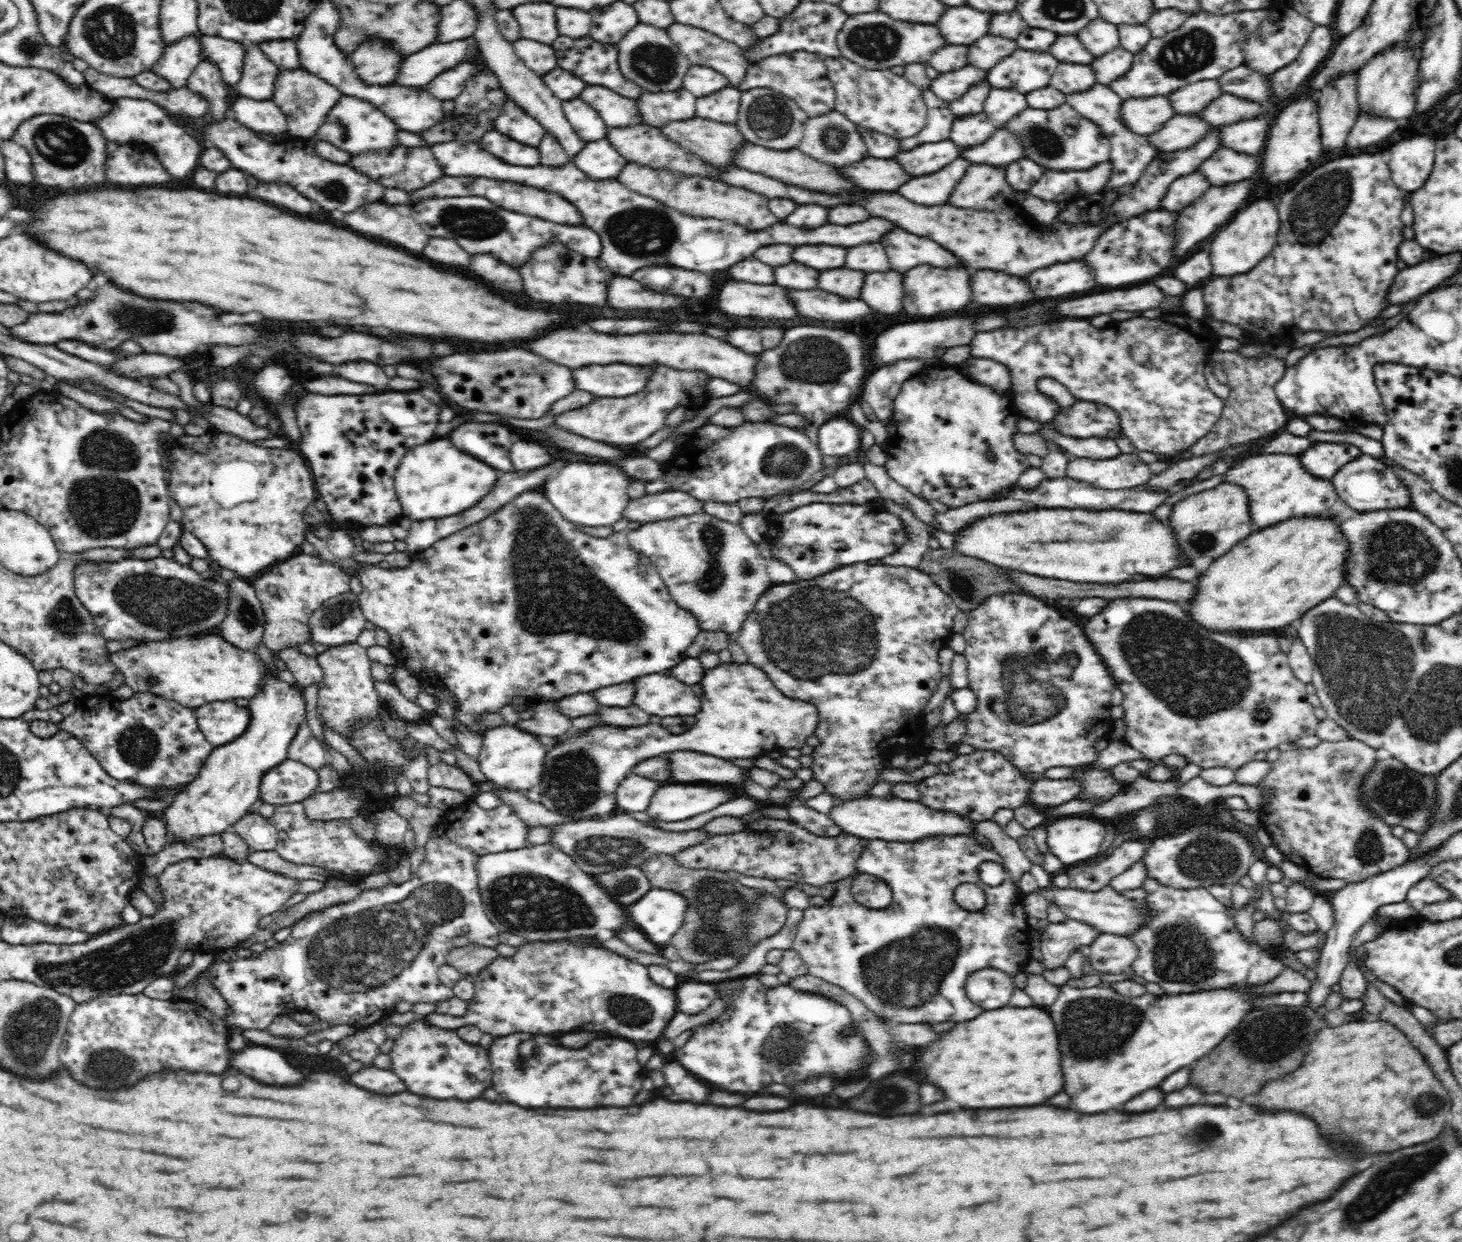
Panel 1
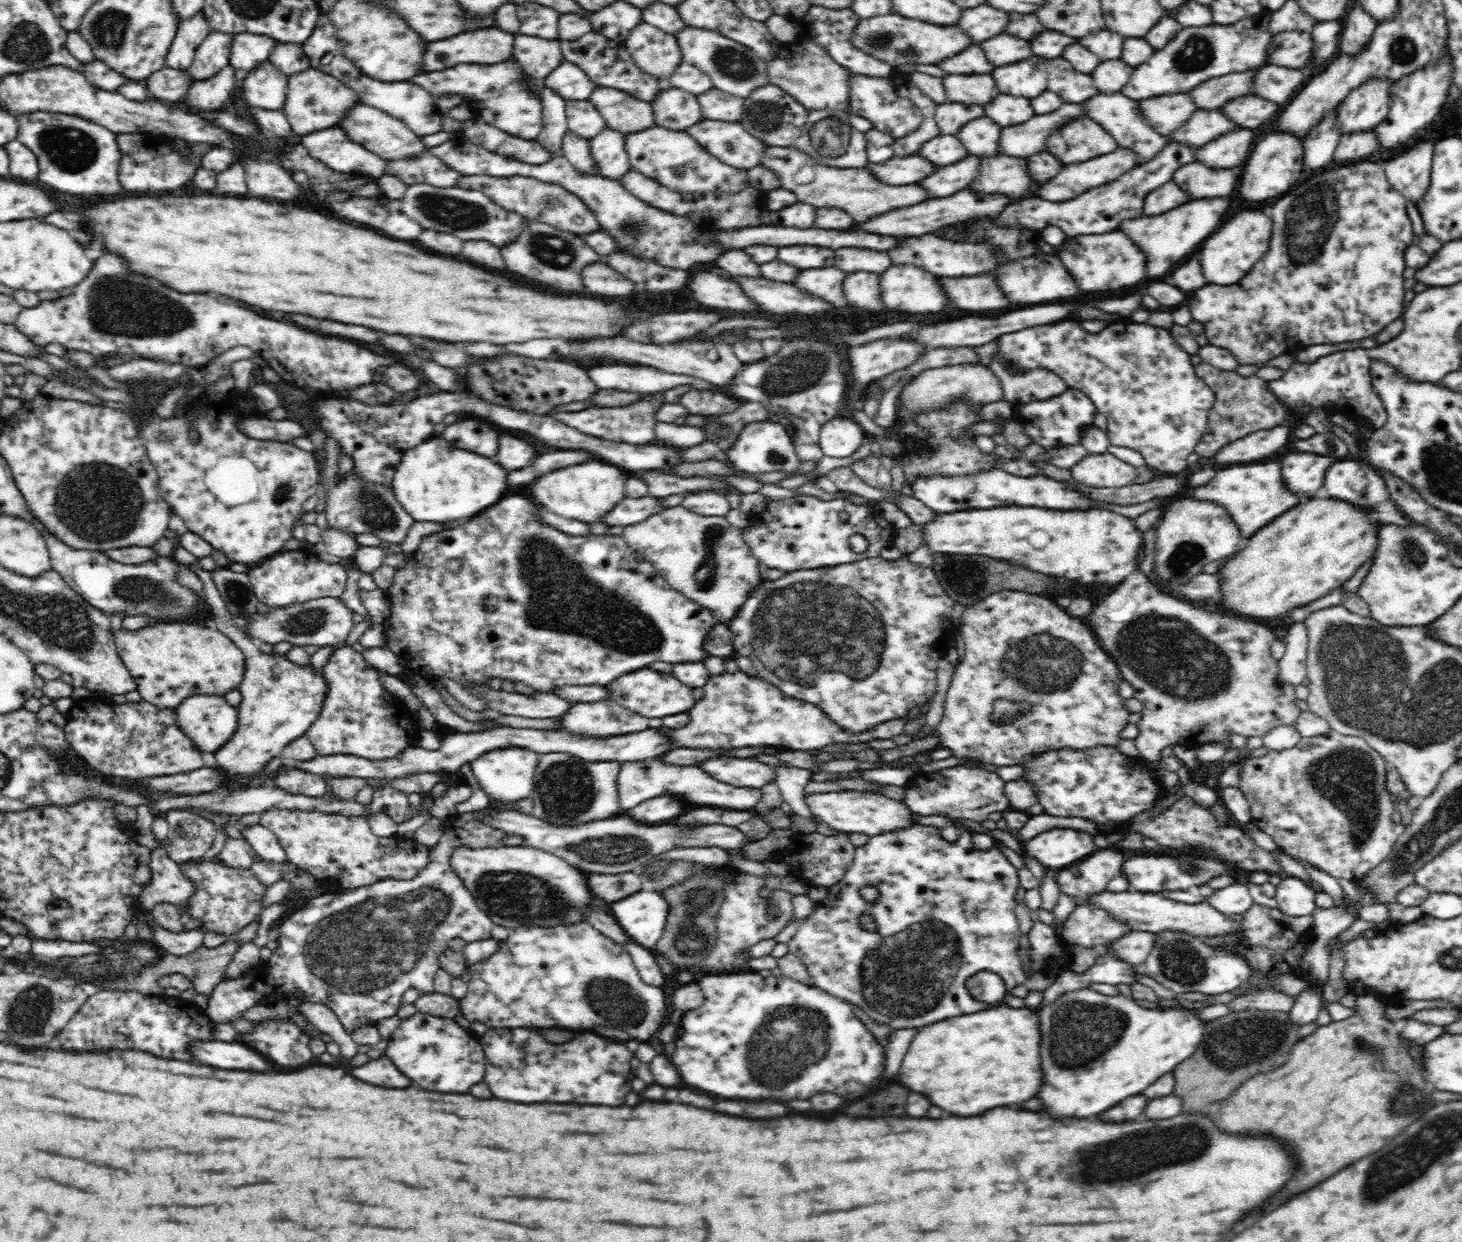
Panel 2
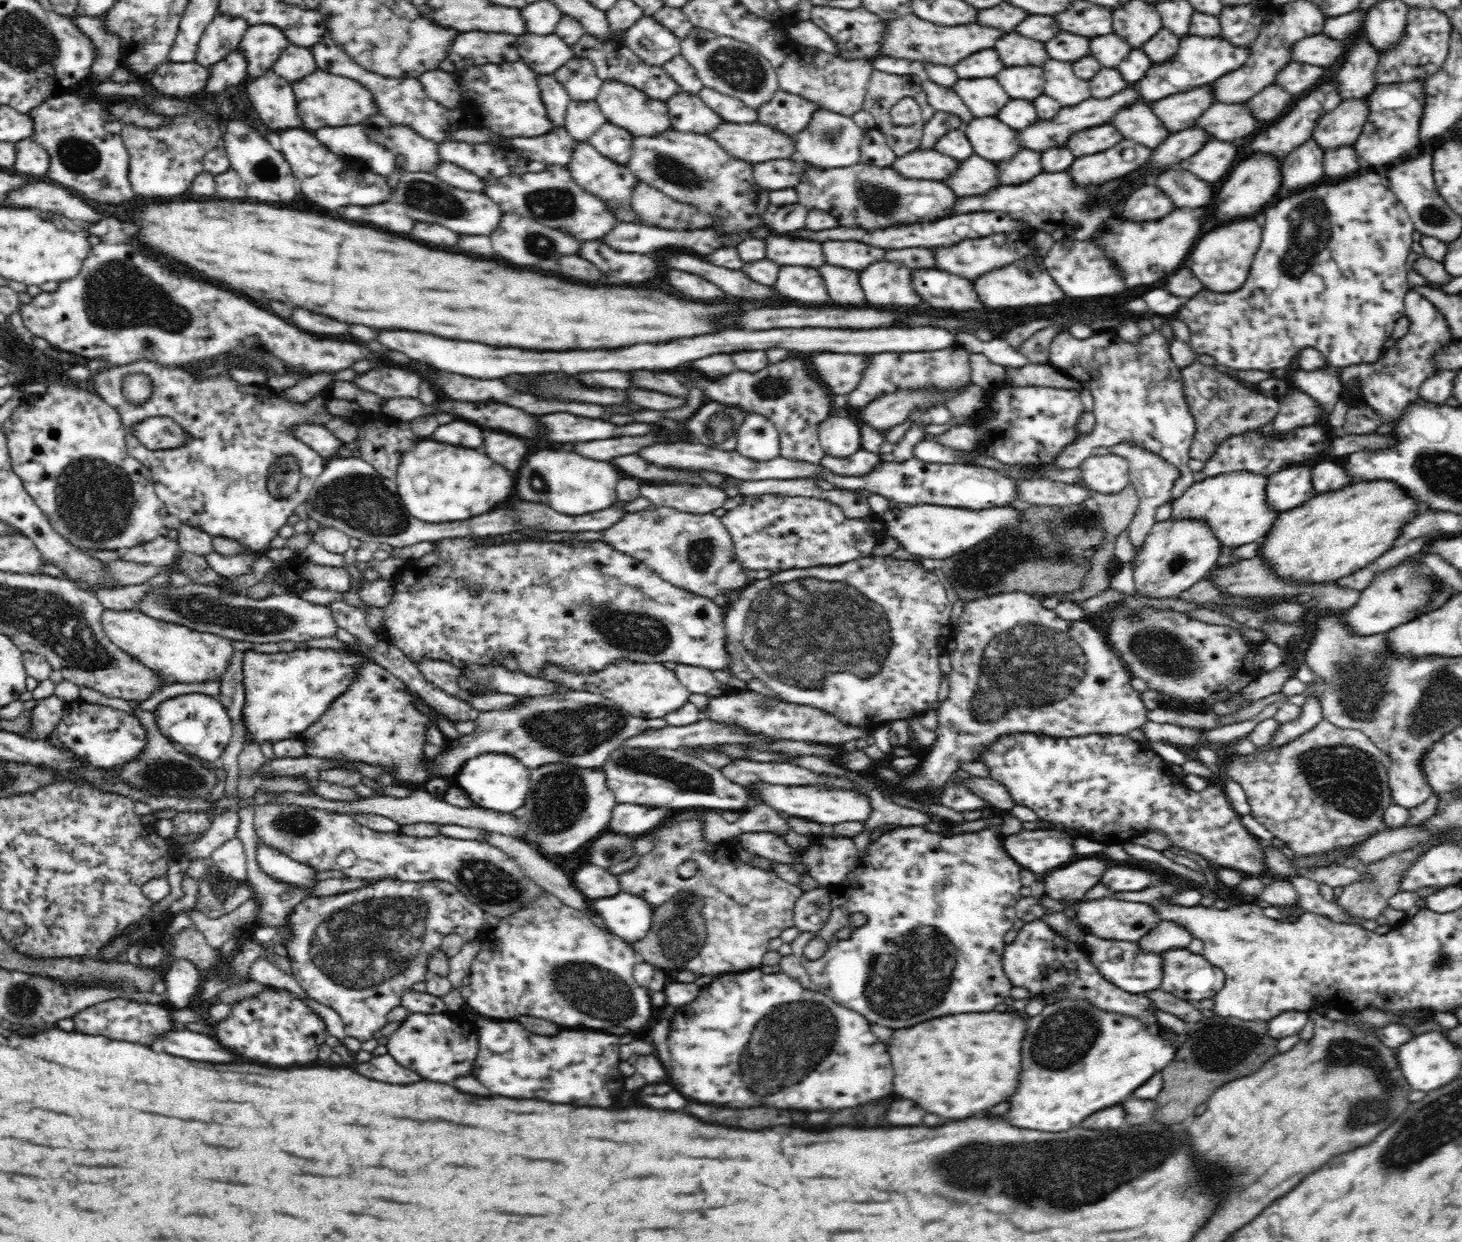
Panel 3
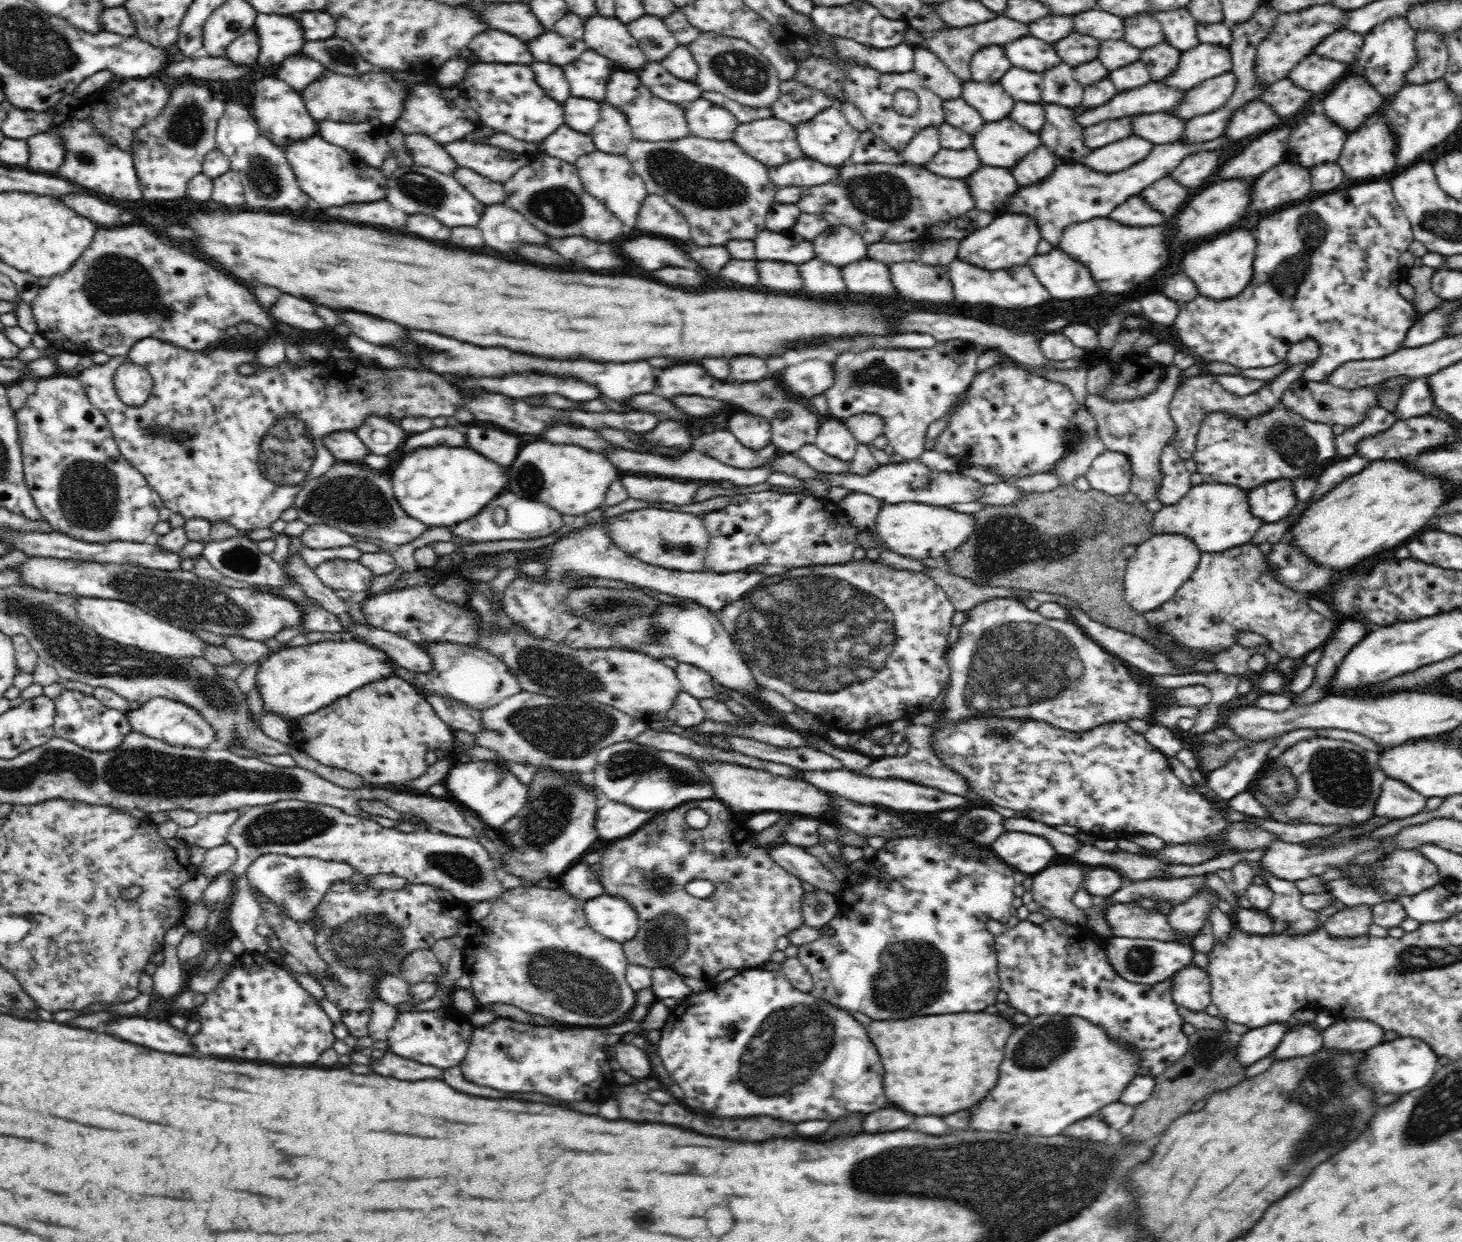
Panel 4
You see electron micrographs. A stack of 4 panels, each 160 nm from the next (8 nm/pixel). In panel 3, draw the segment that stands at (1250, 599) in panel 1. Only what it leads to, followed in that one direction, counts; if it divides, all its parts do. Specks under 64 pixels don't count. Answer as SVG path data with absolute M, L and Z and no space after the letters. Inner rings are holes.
M1384 479L1367 482L1357 480L1354 486L1316 494L1310 501L1279 513L1270 532L1259 541L1257 557L1264 560L1272 573L1286 583L1300 585L1335 583L1340 578L1365 568L1390 550L1401 532L1400 526L1405 524L1410 516L1414 516L1416 510L1418 510L1418 502L1410 498L1398 484Z

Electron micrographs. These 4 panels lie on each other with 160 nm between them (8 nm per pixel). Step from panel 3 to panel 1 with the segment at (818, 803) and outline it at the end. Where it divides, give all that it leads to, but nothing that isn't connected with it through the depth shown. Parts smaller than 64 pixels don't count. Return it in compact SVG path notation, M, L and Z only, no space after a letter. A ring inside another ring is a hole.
M870 796L838 803L829 816L844 833L870 841L916 842L926 837L964 835L974 839L982 847L992 848L991 840L975 830L975 820L964 818L955 812L936 812L925 804L922 806L920 801L907 801L896 796L893 799Z

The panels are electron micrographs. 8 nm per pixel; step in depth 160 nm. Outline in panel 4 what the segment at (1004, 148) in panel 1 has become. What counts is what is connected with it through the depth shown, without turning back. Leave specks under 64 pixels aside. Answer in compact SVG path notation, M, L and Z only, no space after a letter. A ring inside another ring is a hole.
M1151 81L1146 86L1140 86L1136 90L1120 92L1110 102L1100 106L1094 106L1092 110L1086 110L1082 106L1076 107L1076 123L1080 126L1092 126L1112 118L1132 116L1132 114L1144 114L1144 112L1170 112L1176 108L1182 100L1183 90L1174 90L1164 84Z

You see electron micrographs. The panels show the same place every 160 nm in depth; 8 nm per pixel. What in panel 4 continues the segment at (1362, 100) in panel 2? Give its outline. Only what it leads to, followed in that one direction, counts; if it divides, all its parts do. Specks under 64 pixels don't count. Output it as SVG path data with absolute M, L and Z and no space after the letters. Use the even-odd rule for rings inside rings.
M1312 113L1293 130L1284 159L1296 158L1307 168L1320 162L1337 162L1347 136L1347 130L1325 113Z

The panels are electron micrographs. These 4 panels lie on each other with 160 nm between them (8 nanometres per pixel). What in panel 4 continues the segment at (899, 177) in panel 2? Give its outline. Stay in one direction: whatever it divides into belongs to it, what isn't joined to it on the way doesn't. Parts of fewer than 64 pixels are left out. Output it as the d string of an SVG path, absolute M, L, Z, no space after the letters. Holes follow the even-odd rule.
M942 148L936 154L936 158L930 160L930 164L924 162L921 166L944 178L966 178L974 170L980 168L980 160L978 160L978 154L974 148L960 150L960 152Z

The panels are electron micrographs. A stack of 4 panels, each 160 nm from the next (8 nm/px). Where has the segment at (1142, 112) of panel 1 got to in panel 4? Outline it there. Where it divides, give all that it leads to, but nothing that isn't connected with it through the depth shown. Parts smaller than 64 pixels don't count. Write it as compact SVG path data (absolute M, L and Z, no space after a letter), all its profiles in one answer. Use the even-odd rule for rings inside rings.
M1233 71L1221 74L1217 78L1210 78L1192 90L1184 91L1184 98L1180 106L1174 110L1174 116L1184 118L1184 122L1198 116L1208 114L1212 110L1222 108L1233 95L1237 86L1237 79Z

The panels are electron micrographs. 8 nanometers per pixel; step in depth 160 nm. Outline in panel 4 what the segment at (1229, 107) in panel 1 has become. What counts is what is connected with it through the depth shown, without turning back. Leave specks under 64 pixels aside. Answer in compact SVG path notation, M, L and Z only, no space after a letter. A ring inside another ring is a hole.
M1287 78L1265 87L1260 94L1260 100L1272 108L1274 113L1283 117L1296 114L1302 108L1306 110L1312 102L1312 96L1314 93L1295 86Z

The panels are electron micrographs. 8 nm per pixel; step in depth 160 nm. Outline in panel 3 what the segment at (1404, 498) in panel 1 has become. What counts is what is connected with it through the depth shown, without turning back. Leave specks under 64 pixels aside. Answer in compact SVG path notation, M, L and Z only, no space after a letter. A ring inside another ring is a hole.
M1325 459L1312 469L1312 482L1314 482L1316 494L1321 494L1354 486L1357 480L1354 482L1352 477L1348 476L1341 466L1341 460Z

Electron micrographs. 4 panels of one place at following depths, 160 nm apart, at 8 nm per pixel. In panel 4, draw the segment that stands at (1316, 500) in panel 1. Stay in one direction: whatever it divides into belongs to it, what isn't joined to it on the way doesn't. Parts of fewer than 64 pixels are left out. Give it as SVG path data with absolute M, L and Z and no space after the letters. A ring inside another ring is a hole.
M1206 483L1194 486L1176 504L1165 505L1154 513L1152 528L1155 534L1171 532L1189 536L1200 550L1222 552L1251 542L1252 537L1265 523L1249 509L1250 492L1233 485Z

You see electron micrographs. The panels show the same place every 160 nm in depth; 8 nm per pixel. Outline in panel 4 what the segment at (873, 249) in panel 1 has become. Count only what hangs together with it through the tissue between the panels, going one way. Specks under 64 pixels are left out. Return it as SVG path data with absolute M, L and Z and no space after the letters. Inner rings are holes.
M830 226L818 238L814 238L814 252L820 260L846 266L868 256L868 244L850 228Z

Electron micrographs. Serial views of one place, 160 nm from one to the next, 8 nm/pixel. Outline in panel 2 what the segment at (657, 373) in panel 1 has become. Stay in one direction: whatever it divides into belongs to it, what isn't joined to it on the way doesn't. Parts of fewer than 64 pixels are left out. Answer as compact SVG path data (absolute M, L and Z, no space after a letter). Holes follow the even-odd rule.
M664 391L648 394L648 398L642 398L630 406L620 408L586 408L580 412L559 412L553 417L559 422L564 422L584 434L592 434L596 438L606 438L614 442L630 442L632 445L648 444L654 440L654 426L658 424L656 412L665 404Z

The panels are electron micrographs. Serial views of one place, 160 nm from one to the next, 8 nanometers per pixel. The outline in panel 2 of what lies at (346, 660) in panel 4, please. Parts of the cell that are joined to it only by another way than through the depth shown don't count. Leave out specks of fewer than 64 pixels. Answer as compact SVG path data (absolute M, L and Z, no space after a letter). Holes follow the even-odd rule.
M197 562L182 565L188 568L204 583L203 594L209 606L211 625L225 633L243 650L245 656L244 680L239 691L242 701L239 705L239 719L236 732L228 742L214 752L216 767L224 775L224 784L216 791L224 789L226 793L249 789L254 786L251 780L264 771L273 758L282 758L282 751L296 738L303 736L310 725L318 718L326 698L326 683L322 674L314 674L312 667L302 667L292 663L283 655L268 655L260 651L245 629L237 625L235 618L227 611L216 588L212 574L200 567Z

